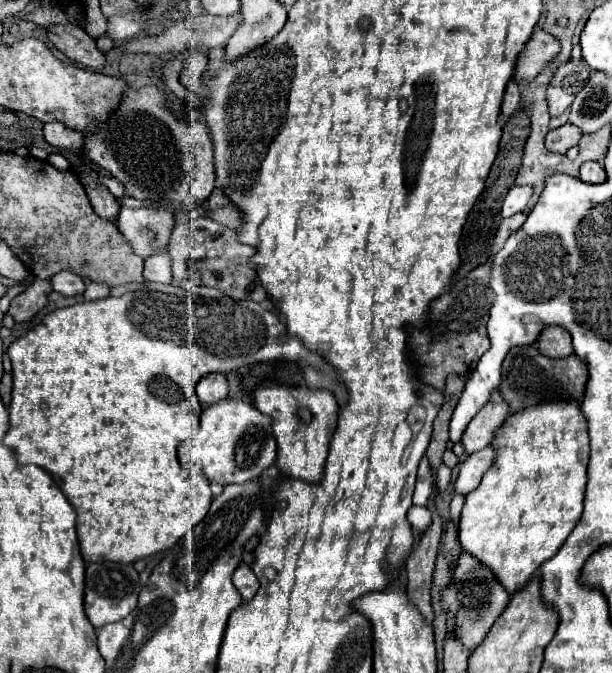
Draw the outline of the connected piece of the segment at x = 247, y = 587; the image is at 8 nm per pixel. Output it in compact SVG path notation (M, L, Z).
M244 562L236 568L232 582L238 588L238 592L240 592L240 596L242 596L244 602L250 602L256 596L256 592L258 592L258 578L250 570L250 566L244 564Z

